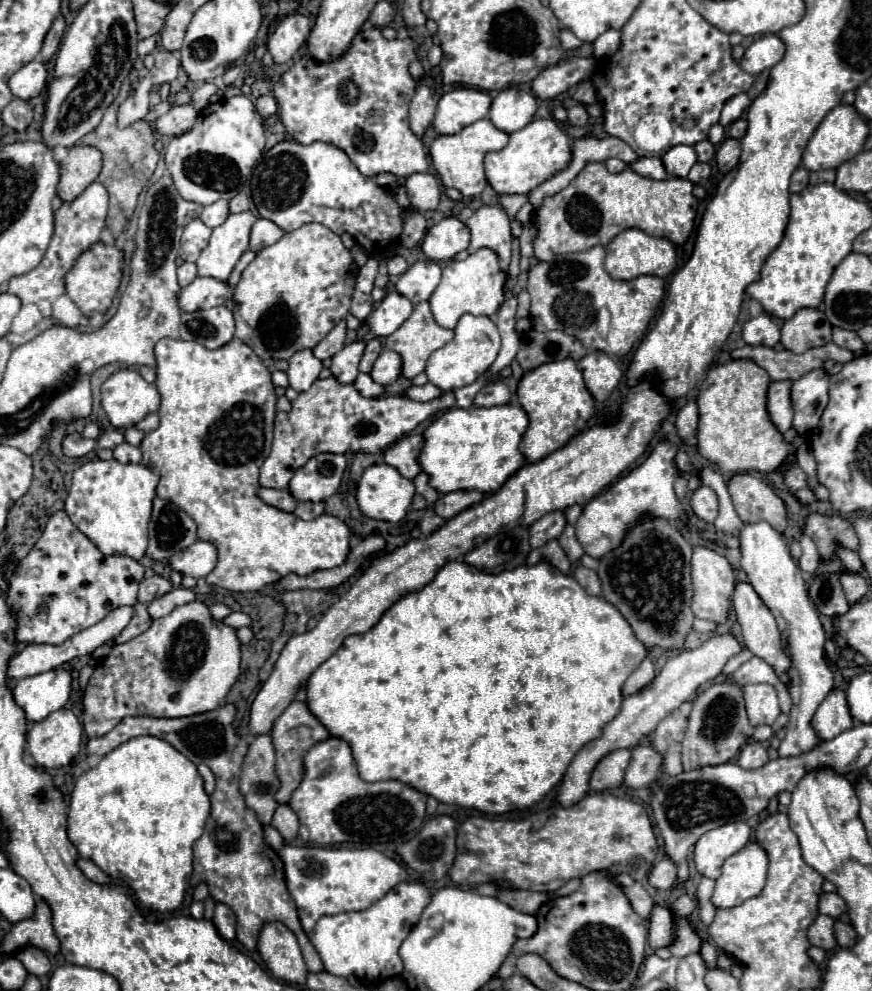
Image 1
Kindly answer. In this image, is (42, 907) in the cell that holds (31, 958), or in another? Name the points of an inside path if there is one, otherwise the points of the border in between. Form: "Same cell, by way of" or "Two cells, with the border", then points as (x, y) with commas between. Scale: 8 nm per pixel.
Two cells, with the border (14, 955), (14, 953), (17, 952), (17, 950), (26, 947), (37, 947), (38, 949), (45, 951), (51, 957)

